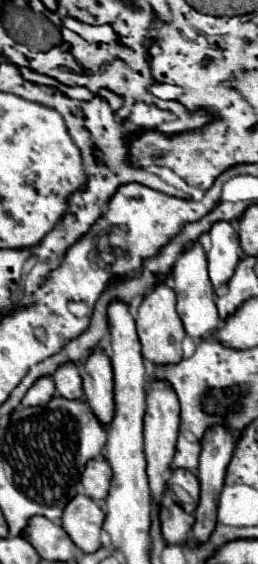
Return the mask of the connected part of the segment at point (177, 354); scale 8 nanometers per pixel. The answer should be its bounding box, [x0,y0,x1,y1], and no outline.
[137,283,185,365]

